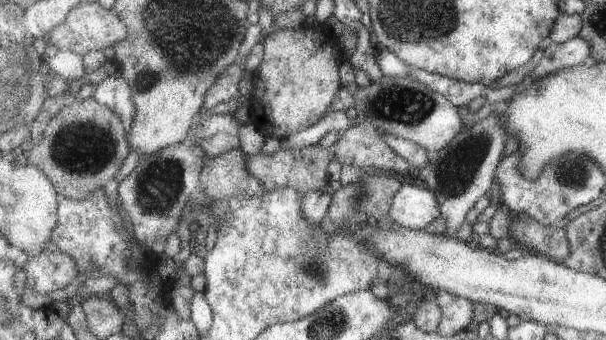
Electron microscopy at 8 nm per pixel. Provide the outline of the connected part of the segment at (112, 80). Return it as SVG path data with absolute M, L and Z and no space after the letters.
M119 73L108 74L108 77L97 83L92 98L116 111L128 131L133 128L136 102L133 98L132 86Z

